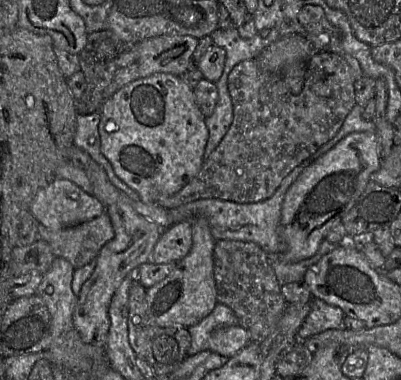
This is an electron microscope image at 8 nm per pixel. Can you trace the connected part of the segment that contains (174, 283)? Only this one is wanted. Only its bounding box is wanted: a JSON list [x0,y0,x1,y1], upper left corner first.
[146,217,217,327]

